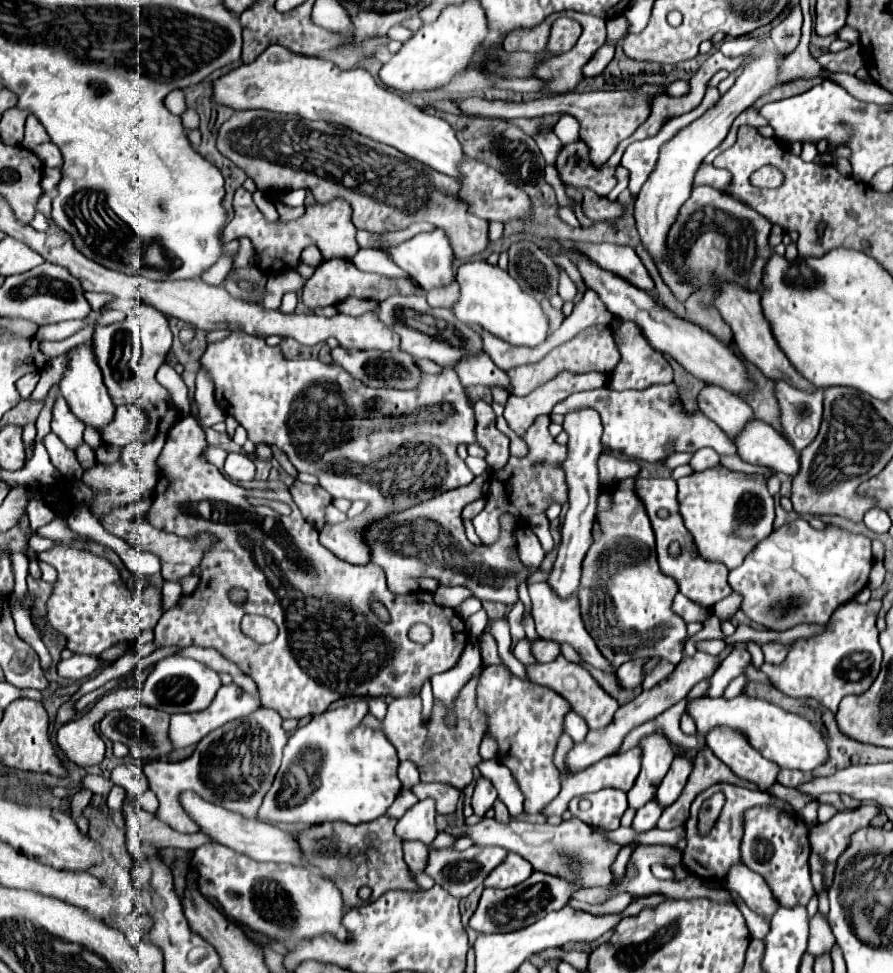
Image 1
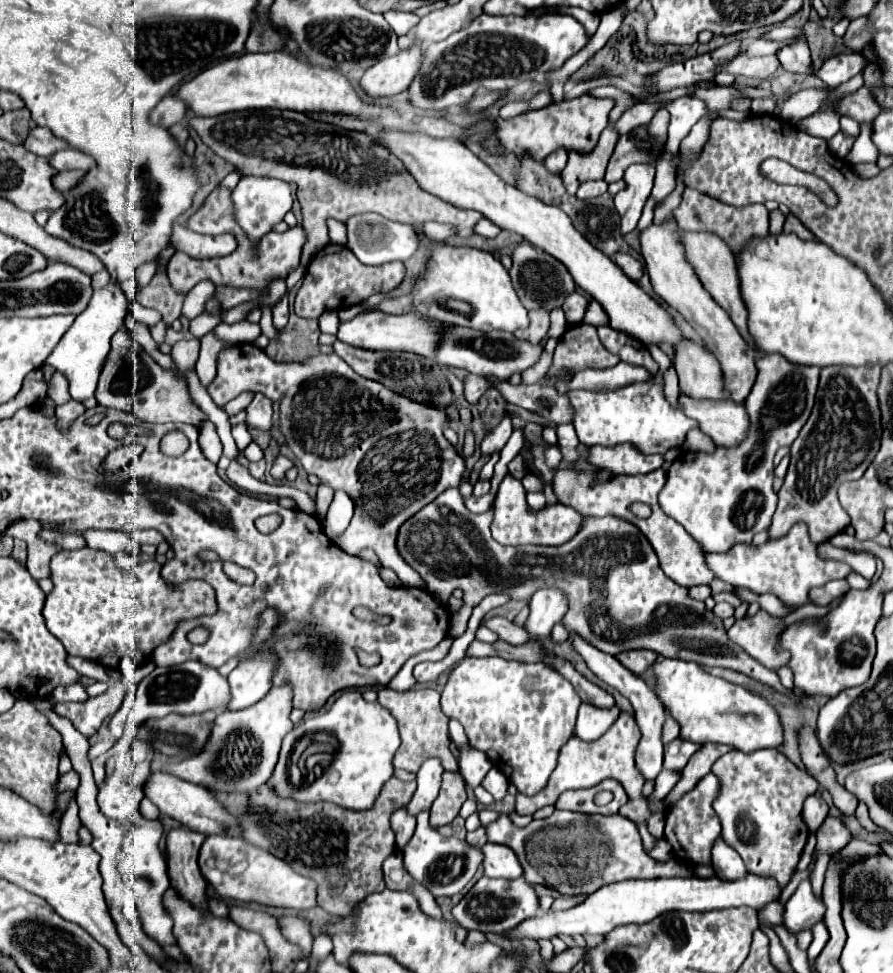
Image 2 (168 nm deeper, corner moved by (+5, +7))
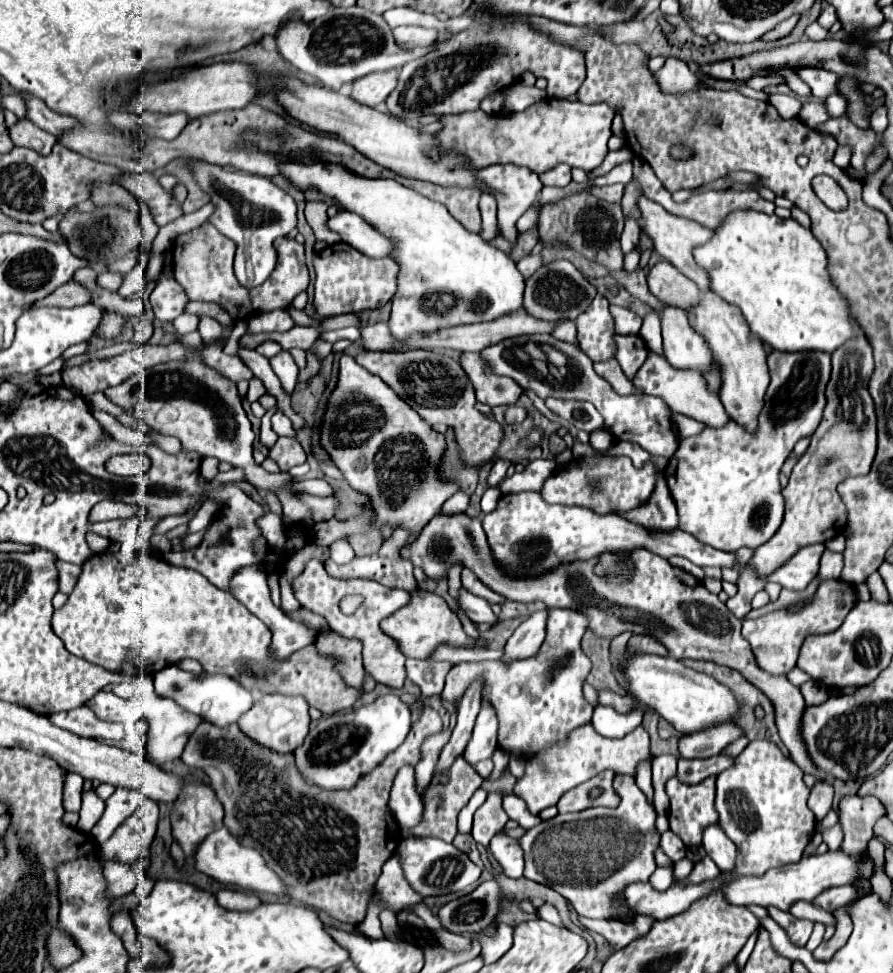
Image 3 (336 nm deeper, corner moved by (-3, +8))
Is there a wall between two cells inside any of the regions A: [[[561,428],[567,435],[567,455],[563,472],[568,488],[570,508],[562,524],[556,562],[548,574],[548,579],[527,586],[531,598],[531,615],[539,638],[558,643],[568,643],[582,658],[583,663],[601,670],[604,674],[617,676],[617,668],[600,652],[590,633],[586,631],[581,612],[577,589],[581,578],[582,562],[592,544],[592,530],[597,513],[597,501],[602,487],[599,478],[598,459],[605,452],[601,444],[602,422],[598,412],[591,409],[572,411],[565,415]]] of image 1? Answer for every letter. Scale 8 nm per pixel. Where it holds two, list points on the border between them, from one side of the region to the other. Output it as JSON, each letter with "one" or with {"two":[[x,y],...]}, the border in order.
{"A":{"two":[[546,581],[549,588],[560,598],[568,598],[575,594]]}}

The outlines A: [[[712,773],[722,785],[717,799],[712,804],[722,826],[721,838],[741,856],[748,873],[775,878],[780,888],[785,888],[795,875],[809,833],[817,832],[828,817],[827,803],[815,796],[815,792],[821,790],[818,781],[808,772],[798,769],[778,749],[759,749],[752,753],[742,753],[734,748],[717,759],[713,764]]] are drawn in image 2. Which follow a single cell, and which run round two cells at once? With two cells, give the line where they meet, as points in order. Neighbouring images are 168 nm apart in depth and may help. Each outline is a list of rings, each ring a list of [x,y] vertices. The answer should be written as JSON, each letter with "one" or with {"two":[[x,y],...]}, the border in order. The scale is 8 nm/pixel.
{"A":{"two":[[814,794],[810,794],[802,802],[801,808],[802,820],[809,832]]}}

